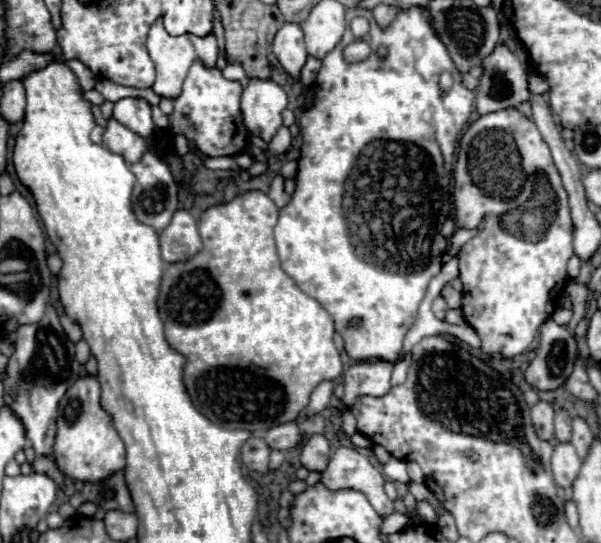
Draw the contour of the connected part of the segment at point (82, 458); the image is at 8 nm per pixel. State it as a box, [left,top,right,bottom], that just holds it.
[54,377,126,483]

